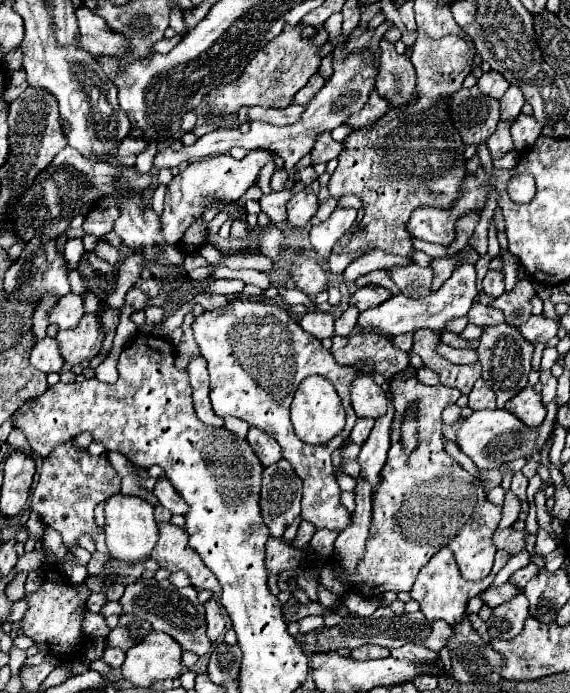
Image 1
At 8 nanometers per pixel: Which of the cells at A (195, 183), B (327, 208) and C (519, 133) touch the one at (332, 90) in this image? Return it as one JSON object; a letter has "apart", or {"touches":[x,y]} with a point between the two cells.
{"A":{"touches":[265,149]},"B":"apart","C":"apart"}

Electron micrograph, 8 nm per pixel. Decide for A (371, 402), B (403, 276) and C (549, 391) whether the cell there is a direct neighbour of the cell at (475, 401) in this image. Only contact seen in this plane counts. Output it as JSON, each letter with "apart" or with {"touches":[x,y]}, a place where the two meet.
{"A":"apart","B":"apart","C":"apart"}

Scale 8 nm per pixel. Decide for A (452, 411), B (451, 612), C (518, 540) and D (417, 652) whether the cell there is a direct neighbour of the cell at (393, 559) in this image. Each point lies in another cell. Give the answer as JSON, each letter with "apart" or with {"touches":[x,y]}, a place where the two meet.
{"A":{"touches":[442,411]},"B":{"touches":[457,566]},"C":{"touches":[493,540]},"D":"apart"}

